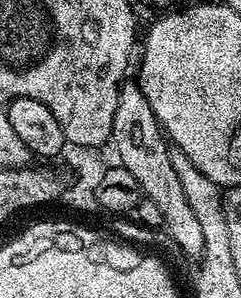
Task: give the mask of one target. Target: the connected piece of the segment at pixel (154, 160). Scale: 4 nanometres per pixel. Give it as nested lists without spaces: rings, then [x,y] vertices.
[[[129,81],[121,88],[121,96],[113,118],[112,146],[117,146],[120,166],[125,167],[139,181],[144,198],[155,201],[163,213],[164,234],[173,238],[173,243],[193,261],[200,260],[203,253],[203,233],[199,221],[187,205],[187,197],[183,193],[183,185],[179,185],[179,177],[175,177],[175,165],[171,165],[170,144],[161,130],[160,123],[153,115],[151,105],[143,97],[140,86]]]

